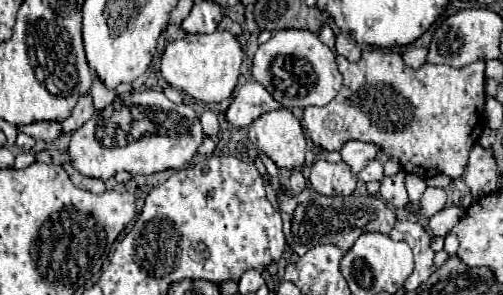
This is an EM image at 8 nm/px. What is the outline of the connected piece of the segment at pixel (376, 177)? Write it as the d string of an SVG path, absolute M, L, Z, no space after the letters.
M373 159L359 175L357 175L361 181L381 181L385 175L383 175L383 165L377 161L377 159Z

